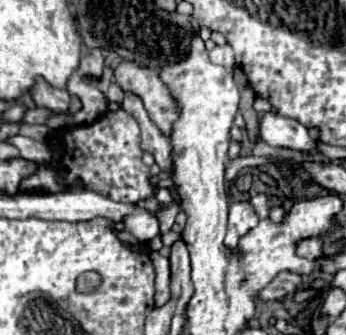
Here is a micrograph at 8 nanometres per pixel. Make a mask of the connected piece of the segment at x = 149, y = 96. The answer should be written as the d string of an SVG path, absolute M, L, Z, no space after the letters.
M121 61L115 69L115 81L123 91L141 97L149 119L159 127L165 137L171 137L175 119L179 119L179 105L171 89L159 79L159 67L143 67L139 63Z

